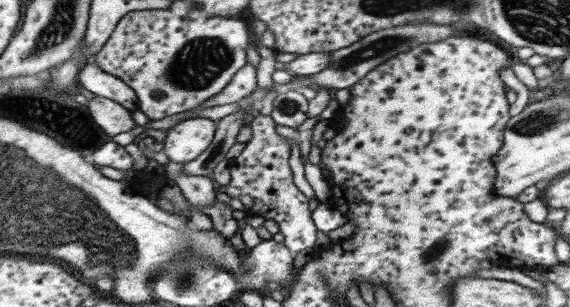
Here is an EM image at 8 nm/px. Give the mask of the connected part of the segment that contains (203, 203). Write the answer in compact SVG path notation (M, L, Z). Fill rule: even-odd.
M169 161L164 167L165 177L172 178L172 182L181 190L183 197L191 205L197 207L209 207L215 201L213 193L213 178L195 175L183 175L181 173L183 164Z

